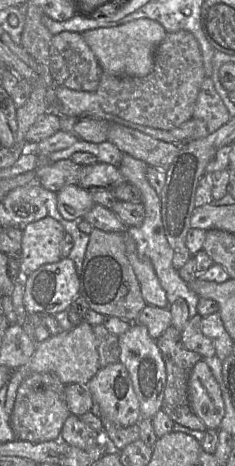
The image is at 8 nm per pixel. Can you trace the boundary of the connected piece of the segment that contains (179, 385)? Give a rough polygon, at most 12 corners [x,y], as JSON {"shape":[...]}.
{"shape":[[168,327],[156,343],[166,366],[162,409],[193,430],[207,426],[188,402],[188,378],[203,357]]}

